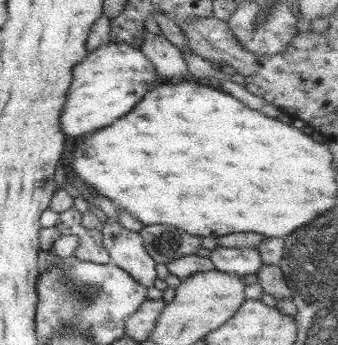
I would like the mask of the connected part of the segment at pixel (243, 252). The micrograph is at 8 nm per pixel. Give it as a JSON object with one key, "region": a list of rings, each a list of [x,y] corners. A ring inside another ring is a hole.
{"region":[[[216,245],[209,258],[219,272],[238,274],[241,277],[255,274],[264,264],[259,251],[249,247],[225,248]]]}

